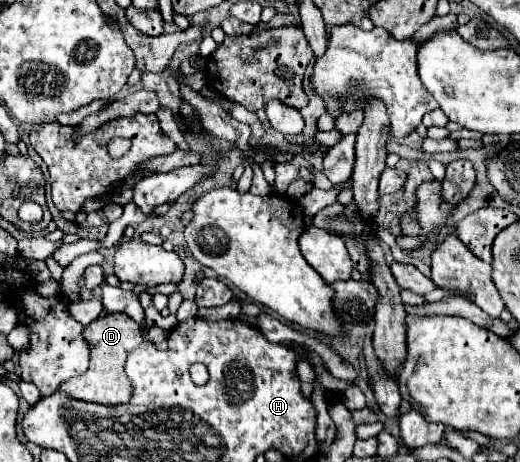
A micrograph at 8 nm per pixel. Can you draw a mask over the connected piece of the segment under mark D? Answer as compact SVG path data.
M106 314L96 318L84 328L84 338L90 348L90 368L72 380L66 380L60 384L60 390L66 392L74 400L84 400L84 402L96 402L104 406L116 406L132 396L132 386L126 380L124 374L124 362L126 362L126 352L134 350L142 342L142 332L140 326L126 314Z

